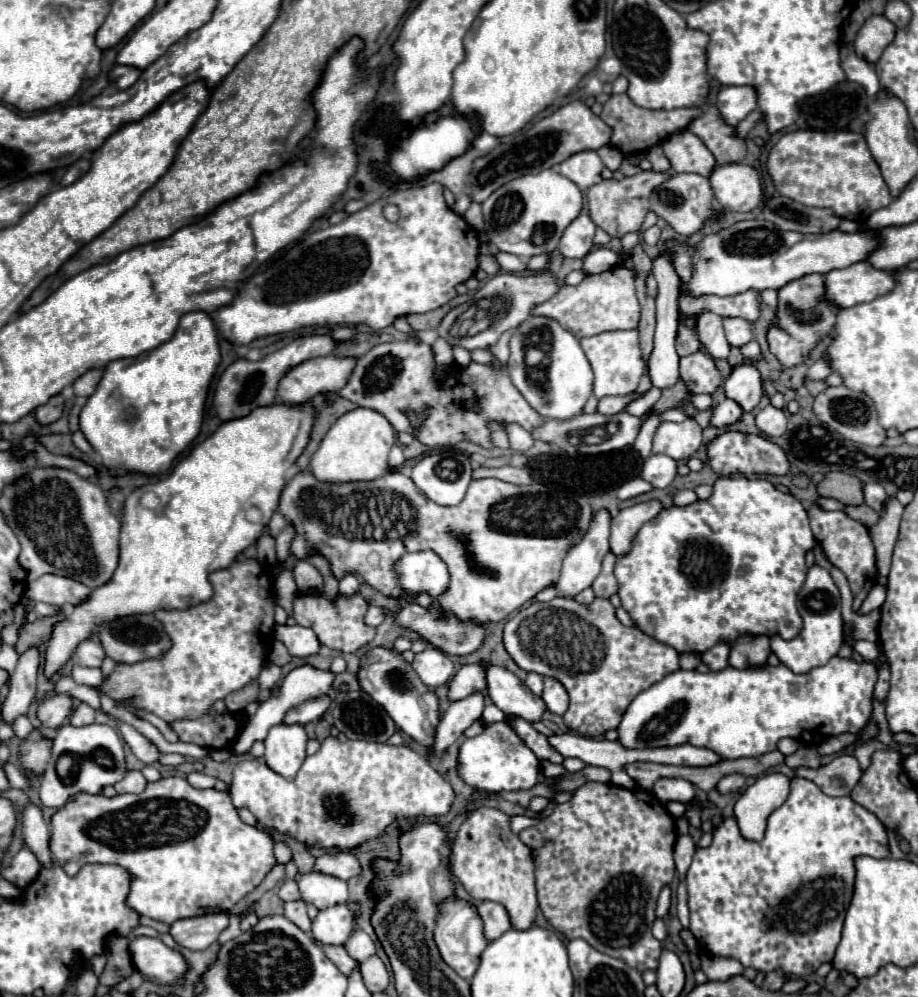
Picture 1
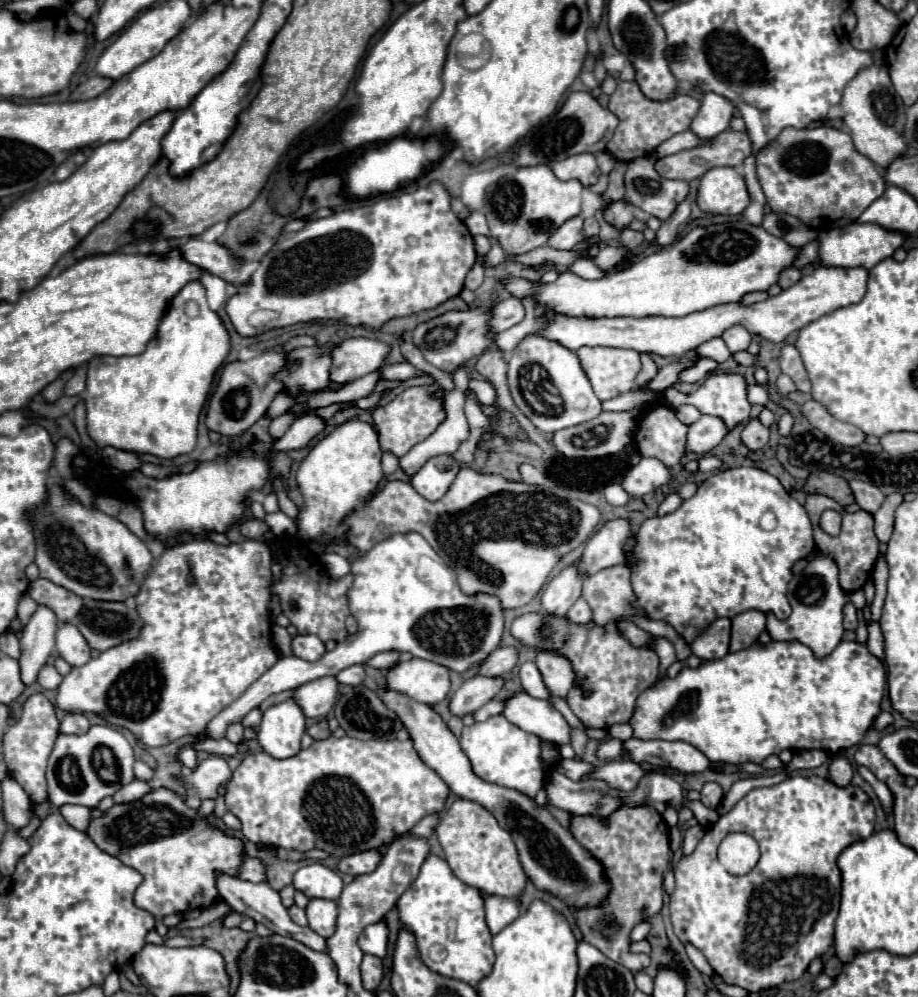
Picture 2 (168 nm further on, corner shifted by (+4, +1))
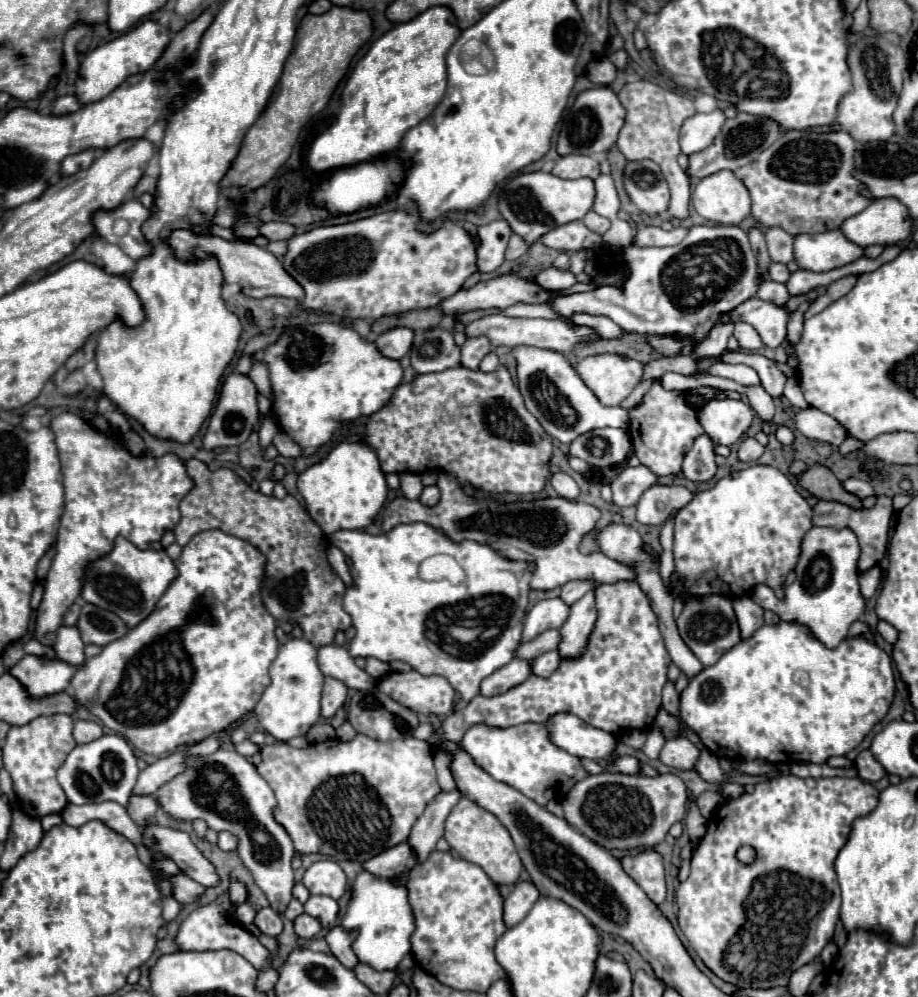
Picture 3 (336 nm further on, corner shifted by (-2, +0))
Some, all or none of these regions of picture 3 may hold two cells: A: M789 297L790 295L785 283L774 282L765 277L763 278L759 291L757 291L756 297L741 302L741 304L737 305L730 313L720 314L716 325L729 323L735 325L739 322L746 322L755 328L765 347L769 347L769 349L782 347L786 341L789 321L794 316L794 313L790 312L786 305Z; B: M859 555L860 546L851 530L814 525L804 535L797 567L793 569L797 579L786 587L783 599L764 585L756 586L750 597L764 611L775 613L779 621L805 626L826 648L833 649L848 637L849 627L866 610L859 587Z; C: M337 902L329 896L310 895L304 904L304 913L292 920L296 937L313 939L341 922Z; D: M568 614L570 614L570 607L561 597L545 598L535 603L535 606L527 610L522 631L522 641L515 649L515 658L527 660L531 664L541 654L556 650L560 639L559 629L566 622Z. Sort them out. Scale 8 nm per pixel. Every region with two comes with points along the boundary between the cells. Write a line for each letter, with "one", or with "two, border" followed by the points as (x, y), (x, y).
A: two, border (756, 297), (774, 301), (779, 305), (785, 305)
B: one
C: two, border (304, 913), (312, 915), (324, 930)
D: two, border (558, 629), (547, 629), (529, 640), (522, 641)

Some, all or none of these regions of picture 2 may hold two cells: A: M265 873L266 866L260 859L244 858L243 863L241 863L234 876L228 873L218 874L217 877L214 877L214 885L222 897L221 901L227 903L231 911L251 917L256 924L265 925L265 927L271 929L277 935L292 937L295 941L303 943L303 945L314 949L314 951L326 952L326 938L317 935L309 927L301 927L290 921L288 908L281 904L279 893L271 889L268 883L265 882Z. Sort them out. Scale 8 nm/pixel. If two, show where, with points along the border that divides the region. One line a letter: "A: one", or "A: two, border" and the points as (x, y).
A: two, border (233, 876), (251, 882), (264, 882)

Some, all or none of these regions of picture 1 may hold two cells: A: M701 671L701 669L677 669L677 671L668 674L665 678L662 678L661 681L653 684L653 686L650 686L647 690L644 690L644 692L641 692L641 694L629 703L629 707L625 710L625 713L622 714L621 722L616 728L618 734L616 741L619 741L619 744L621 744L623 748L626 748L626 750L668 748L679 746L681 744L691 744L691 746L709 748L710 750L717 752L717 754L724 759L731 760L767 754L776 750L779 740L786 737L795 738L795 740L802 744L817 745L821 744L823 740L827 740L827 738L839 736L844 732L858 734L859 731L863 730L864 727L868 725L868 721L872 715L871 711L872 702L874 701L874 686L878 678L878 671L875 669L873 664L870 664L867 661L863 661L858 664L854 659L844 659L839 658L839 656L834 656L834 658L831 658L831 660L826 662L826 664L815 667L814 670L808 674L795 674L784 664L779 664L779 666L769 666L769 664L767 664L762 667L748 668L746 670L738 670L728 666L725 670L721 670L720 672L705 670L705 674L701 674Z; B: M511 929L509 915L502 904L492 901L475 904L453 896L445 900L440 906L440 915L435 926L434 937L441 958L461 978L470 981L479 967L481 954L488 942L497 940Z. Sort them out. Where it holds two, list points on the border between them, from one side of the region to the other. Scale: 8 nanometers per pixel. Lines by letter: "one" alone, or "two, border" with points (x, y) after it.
A: one
B: two, border (476, 904), (475, 908), (481, 921), (482, 933), (488, 941)

